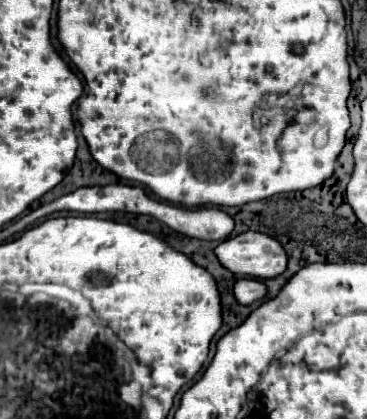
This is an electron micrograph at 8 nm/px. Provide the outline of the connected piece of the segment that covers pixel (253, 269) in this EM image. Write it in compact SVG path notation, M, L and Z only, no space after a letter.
M244 232L224 240L216 250L224 268L236 276L276 278L286 270L286 252L282 244L262 232Z

